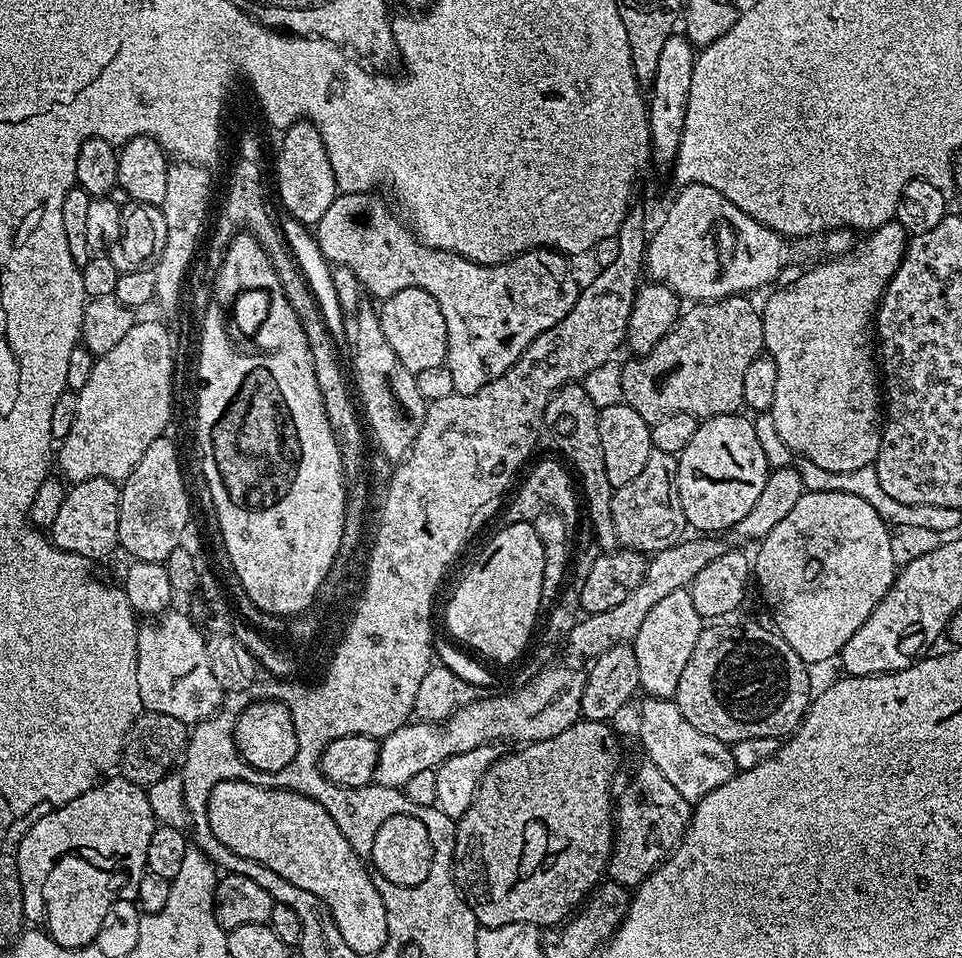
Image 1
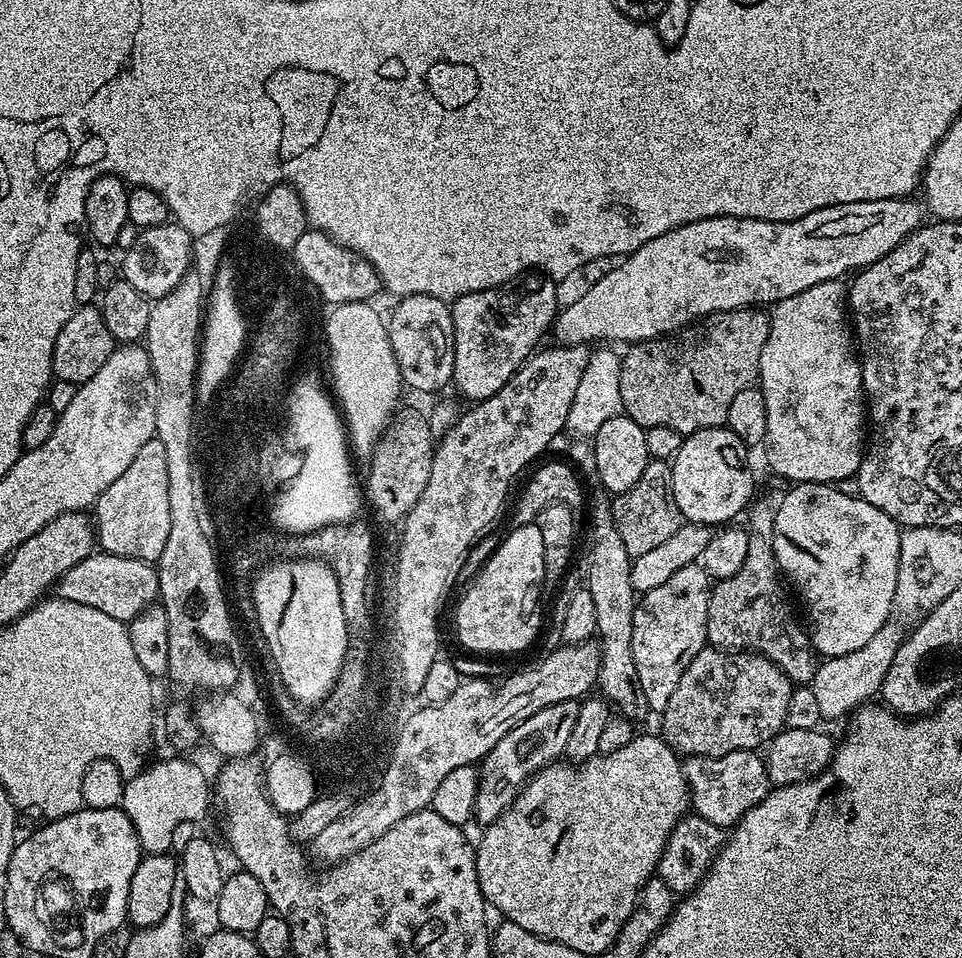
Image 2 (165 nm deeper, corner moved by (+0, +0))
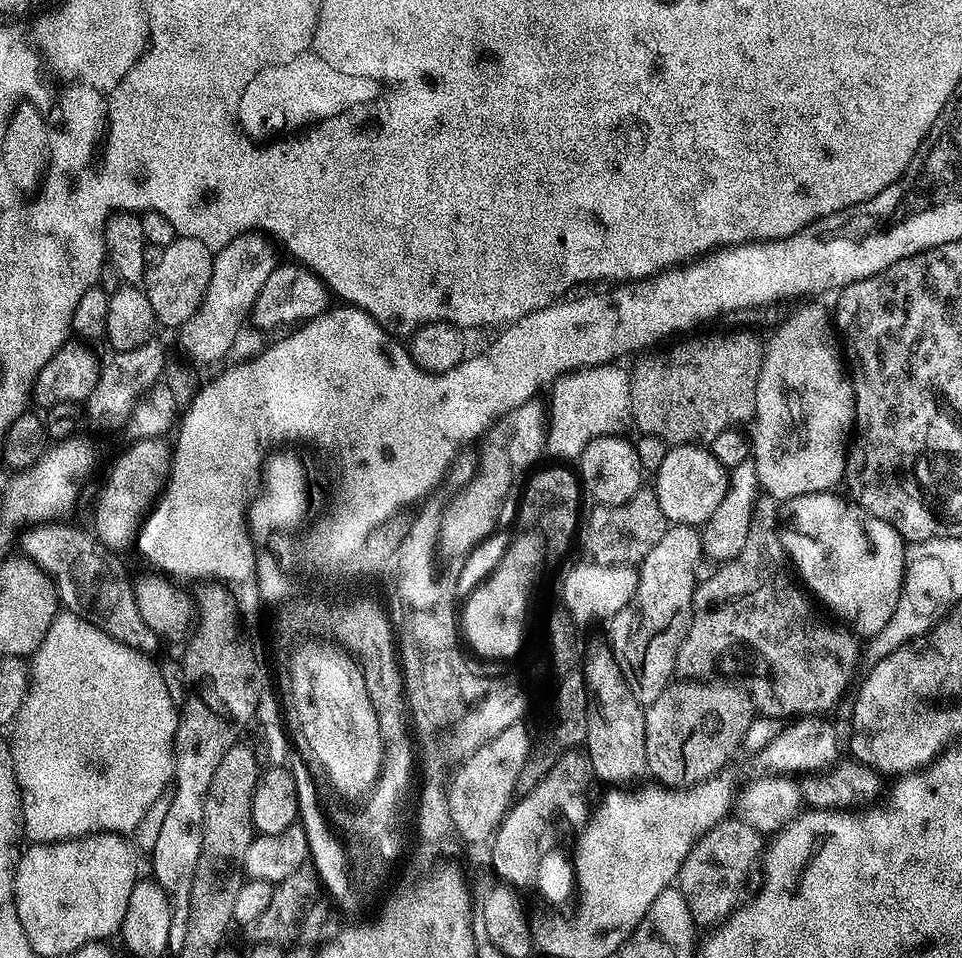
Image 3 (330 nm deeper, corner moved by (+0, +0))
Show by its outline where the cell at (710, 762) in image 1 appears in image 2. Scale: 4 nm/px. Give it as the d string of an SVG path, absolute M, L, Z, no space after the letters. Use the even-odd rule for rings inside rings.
M739 748L721 756L690 756L683 765L695 815L725 830L731 829L750 809L758 806L770 791L764 761L756 750Z

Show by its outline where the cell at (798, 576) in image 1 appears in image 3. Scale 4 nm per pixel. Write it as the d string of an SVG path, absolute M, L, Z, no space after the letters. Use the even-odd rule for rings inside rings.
M815 492L787 501L782 508L784 521L780 541L788 551L788 559L792 561L793 569L805 589L829 613L836 612L837 621L851 626L861 637L871 638L880 633L886 622L890 622L900 601L900 592L904 588L906 542L889 524L882 522L882 518L874 518L874 514L859 504L847 499L844 501L836 495L832 492Z

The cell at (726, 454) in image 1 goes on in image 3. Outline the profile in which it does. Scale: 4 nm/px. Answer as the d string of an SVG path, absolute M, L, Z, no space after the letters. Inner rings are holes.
M677 444L669 447L661 466L654 473L654 491L658 504L662 506L662 512L672 524L702 526L710 518L710 514L718 510L718 502L722 502L722 498L728 493L729 475L729 469L723 468L707 447L698 444Z

